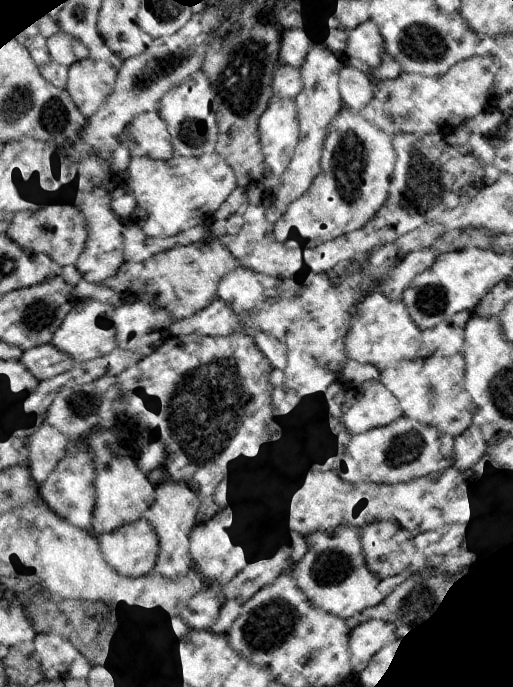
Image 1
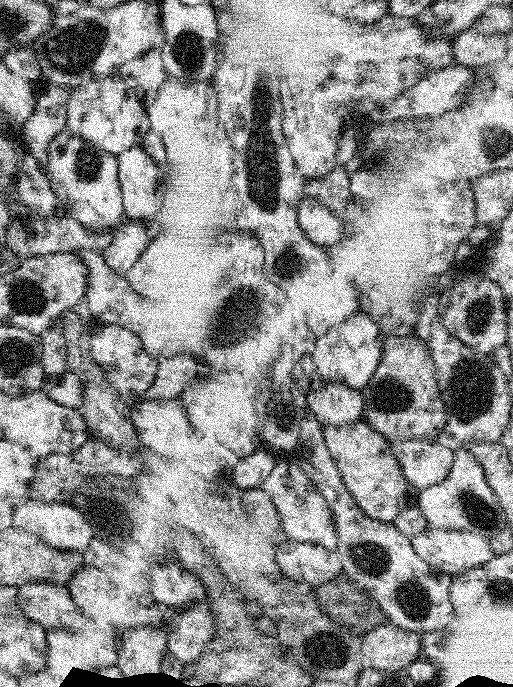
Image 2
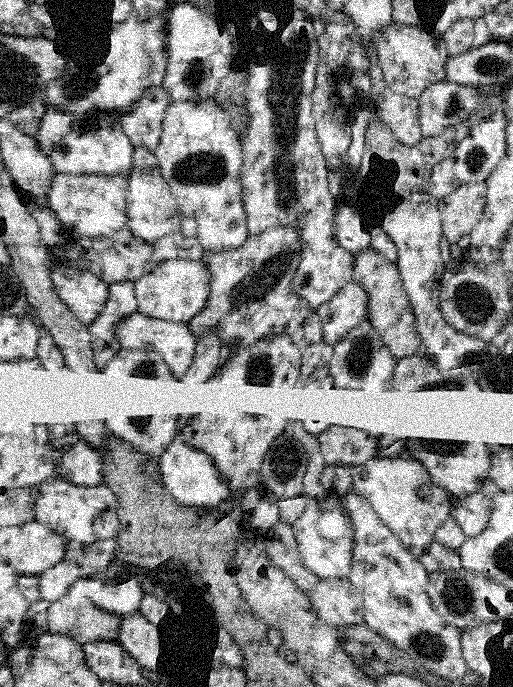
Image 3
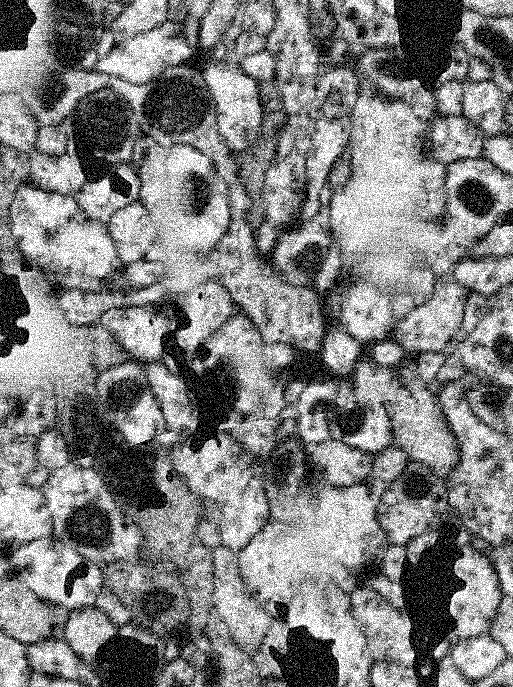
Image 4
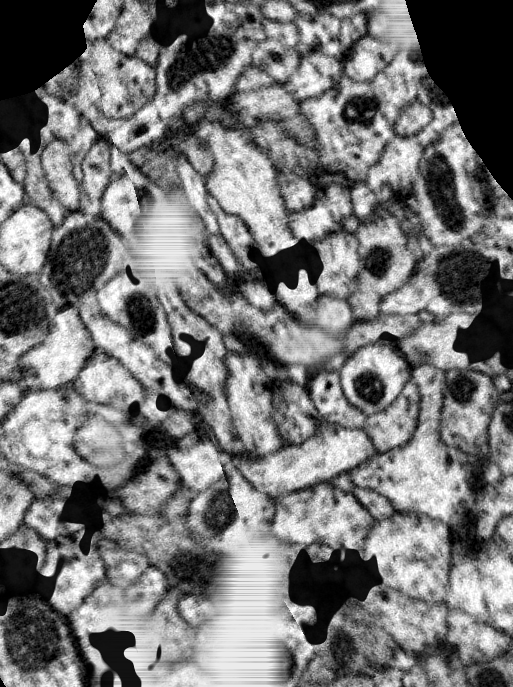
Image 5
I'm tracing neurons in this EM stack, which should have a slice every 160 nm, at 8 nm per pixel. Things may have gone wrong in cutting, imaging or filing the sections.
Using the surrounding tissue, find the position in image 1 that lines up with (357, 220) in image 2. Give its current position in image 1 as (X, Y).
(212, 244)

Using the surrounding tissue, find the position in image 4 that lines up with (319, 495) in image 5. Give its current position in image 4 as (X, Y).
(246, 459)

